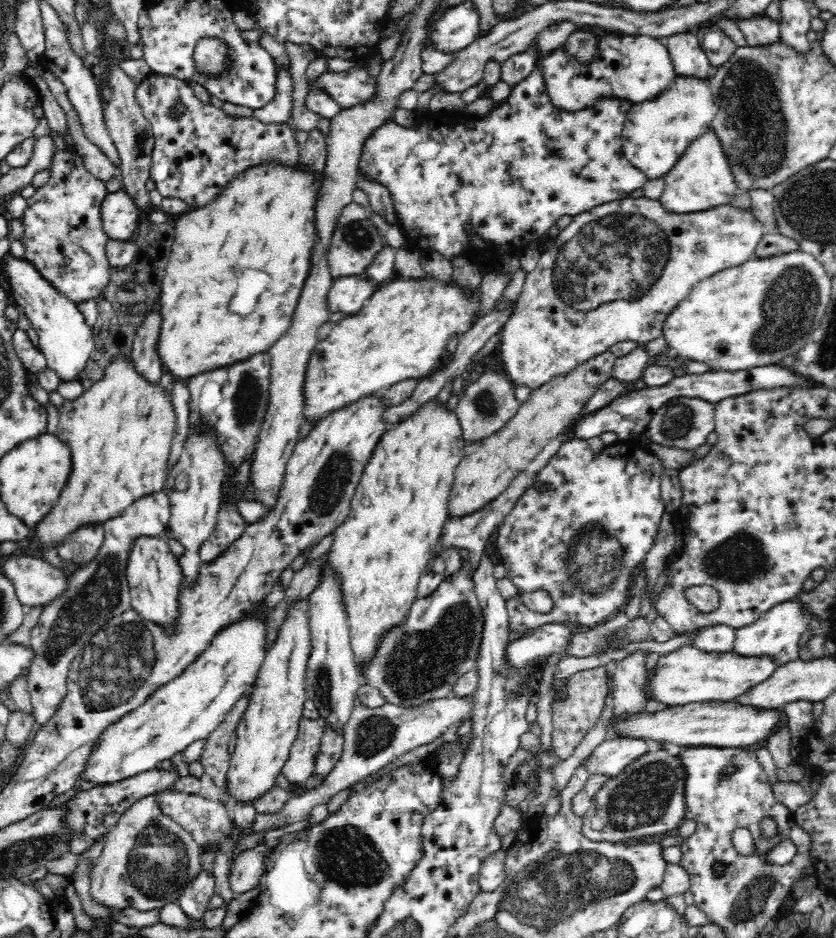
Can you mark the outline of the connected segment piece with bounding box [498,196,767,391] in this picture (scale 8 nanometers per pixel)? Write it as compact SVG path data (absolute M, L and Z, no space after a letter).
M629 196L628 199L602 204L592 211L574 217L572 223L561 230L560 235L554 240L554 246L550 250L543 251L537 267L525 278L520 298L515 298L516 310L514 310L512 318L501 329L501 342L498 345L499 358L503 364L502 371L516 387L528 386L533 391L549 380L572 372L587 360L610 351L610 346L614 346L614 344L626 341L644 343L660 338L665 316L694 288L694 285L718 272L740 266L747 260L753 259L766 232L762 222L756 219L754 209L747 211L734 208L732 205L724 205L714 208L712 211L690 215L672 215L672 213L664 211L659 200L651 200L645 196L639 198Z

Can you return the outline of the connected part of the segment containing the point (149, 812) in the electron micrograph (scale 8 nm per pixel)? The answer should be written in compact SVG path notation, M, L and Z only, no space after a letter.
M158 792L147 794L134 801L120 816L118 823L106 834L104 848L98 858L90 880L92 900L114 909L136 908L147 911L161 909L168 903L176 903L180 893L191 878L202 868L201 850L192 835L184 831L172 818L162 812L158 803Z

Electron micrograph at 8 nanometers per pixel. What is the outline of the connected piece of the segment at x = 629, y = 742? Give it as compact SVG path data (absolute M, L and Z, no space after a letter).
M608 737L603 741L581 764L589 776L616 776L632 760L652 748L648 742L637 738Z

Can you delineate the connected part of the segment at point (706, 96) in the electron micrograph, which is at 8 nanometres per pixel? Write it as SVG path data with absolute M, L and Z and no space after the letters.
M679 75L656 100L634 103L623 128L626 160L647 180L664 178L675 167L686 148L712 129L717 106L709 91L709 80Z

